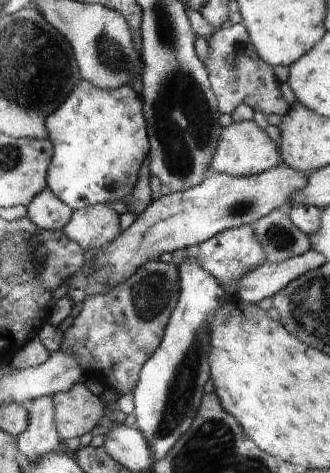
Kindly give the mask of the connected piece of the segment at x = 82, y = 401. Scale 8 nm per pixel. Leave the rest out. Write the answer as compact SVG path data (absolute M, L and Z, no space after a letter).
M84 383L75 384L69 391L56 393L53 397L55 425L63 443L107 422L101 395L90 392Z

